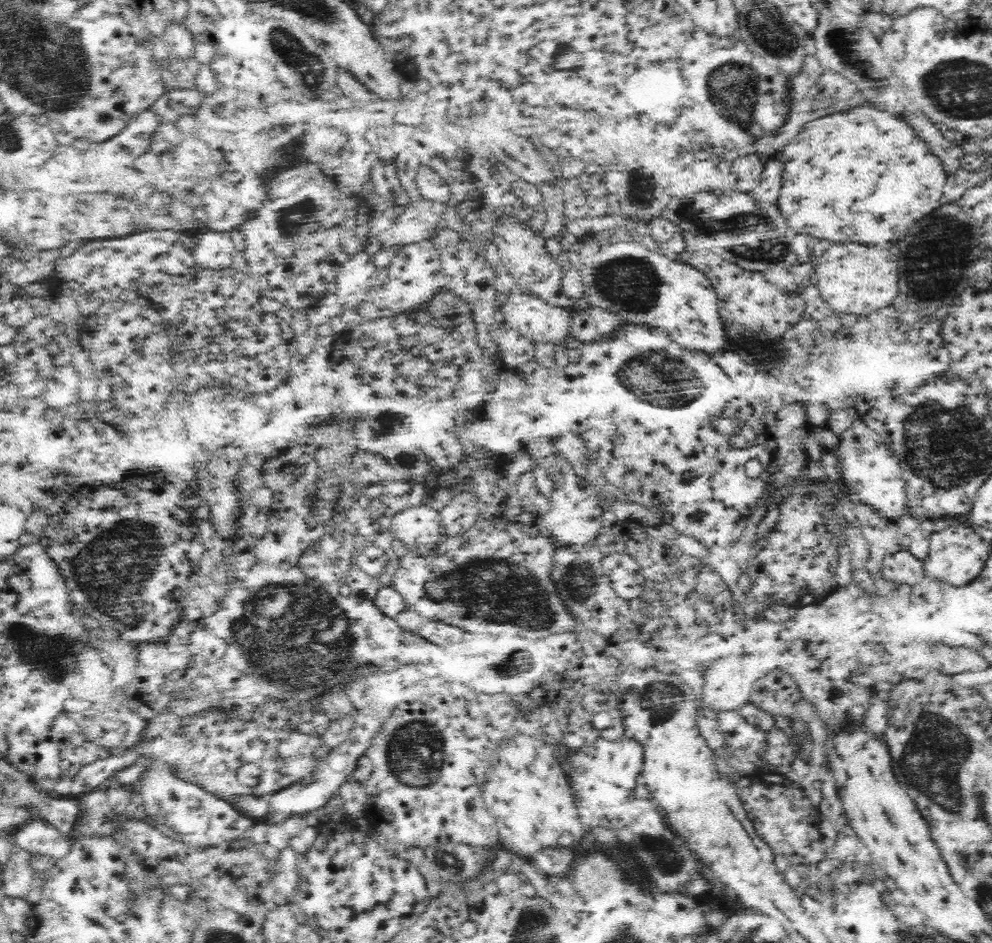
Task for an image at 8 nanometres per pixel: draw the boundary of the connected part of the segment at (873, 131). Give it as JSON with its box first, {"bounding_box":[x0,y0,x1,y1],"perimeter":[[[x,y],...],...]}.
{"bounding_box":[776,106,955,248],"perimeter":[[[858,106],[850,112],[836,112],[812,120],[782,148],[780,162],[784,164],[784,180],[776,206],[790,218],[800,235],[808,234],[808,239],[818,248],[848,242],[874,246],[898,242],[918,220],[932,214],[938,206],[941,208],[955,188],[955,180],[945,172],[928,146],[906,122],[874,106]]]}

